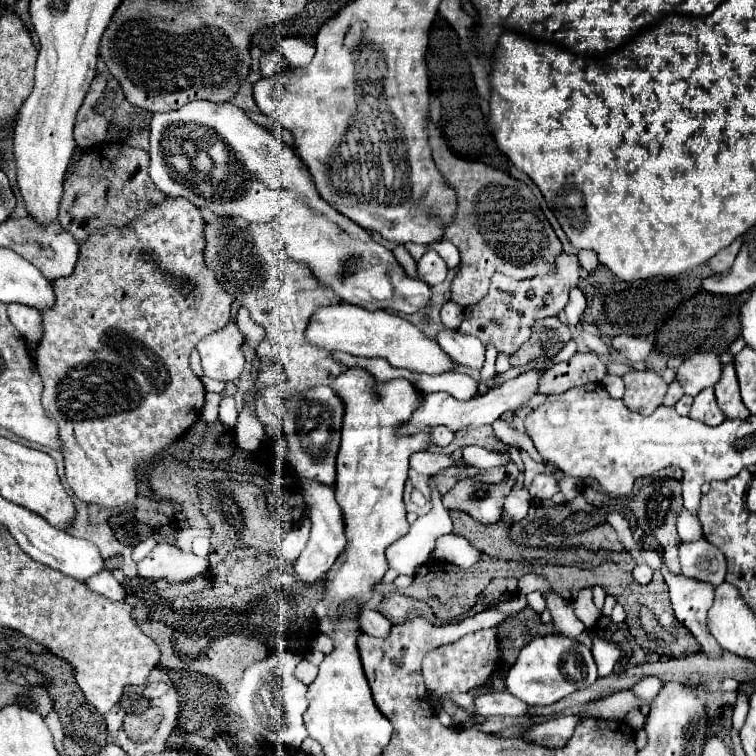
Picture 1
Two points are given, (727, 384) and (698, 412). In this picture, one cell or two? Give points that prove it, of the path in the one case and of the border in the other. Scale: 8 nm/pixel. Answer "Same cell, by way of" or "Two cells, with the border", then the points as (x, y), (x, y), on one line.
Two cells, with the border (714, 388), (716, 402), (718, 403), (719, 409), (725, 414), (726, 419)

